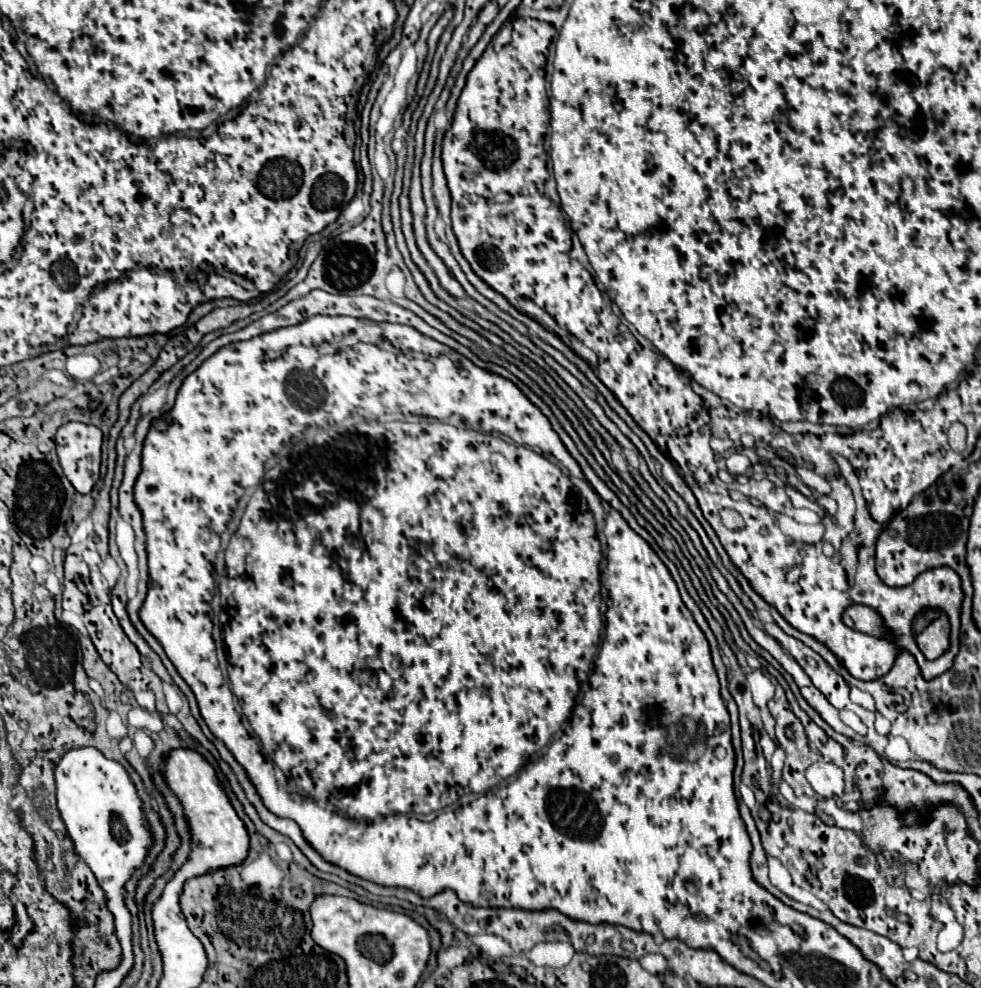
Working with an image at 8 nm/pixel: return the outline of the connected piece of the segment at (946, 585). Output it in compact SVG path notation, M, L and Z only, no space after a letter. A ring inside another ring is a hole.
M928 571L928 589L912 591L928 599L926 609L940 609L950 617L950 649L940 657L940 675L948 671L960 651L960 609L964 591L956 571Z

